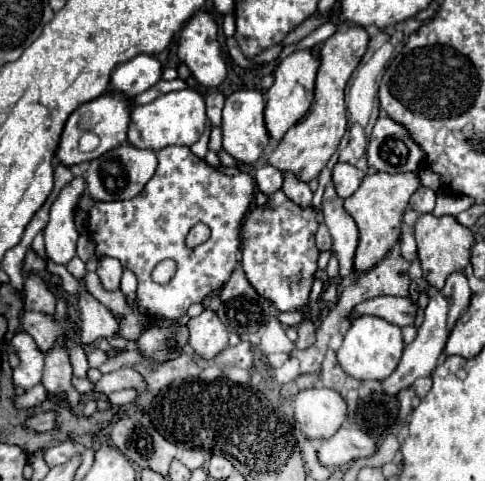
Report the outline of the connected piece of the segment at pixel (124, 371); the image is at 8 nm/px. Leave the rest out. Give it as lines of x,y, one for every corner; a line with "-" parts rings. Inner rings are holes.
120,368
116,372
104,374
98,382
94,382
92,394
106,394
108,396
110,392
122,390
122,388
136,388
138,392
142,392
142,390
146,390
146,382
134,368

